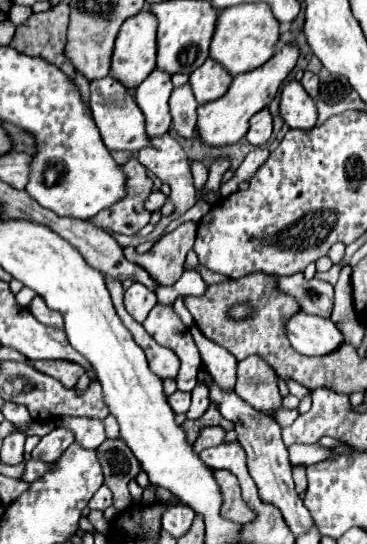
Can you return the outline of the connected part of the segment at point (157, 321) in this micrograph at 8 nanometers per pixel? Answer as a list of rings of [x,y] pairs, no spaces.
[[[156,305],[142,327],[154,337],[156,343],[172,349],[180,357],[180,373],[176,377],[180,391],[192,391],[198,381],[200,371],[200,353],[194,345],[192,335],[188,333],[186,325],[180,321],[180,317],[174,313],[172,307]]]

